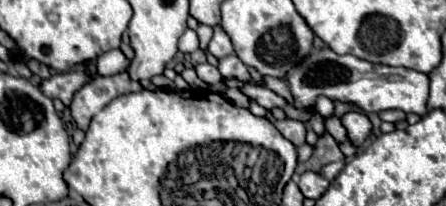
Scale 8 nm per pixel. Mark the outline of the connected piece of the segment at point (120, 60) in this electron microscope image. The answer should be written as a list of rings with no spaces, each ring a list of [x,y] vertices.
[[[113,49],[113,51],[109,51],[109,53],[103,53],[103,55],[97,59],[95,75],[111,77],[111,75],[117,75],[117,73],[127,71],[129,65],[131,65],[131,59],[127,59],[121,49]]]

